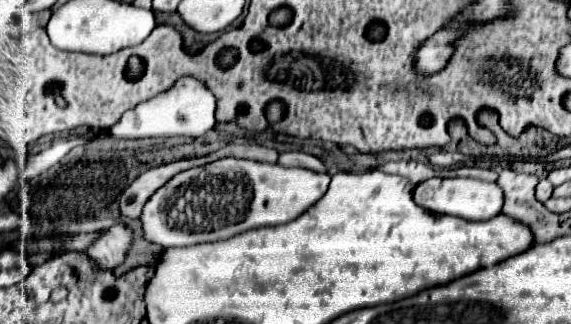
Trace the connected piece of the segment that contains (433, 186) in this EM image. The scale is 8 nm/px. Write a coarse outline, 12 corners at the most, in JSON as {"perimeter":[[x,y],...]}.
{"perimeter":[[427,179],[413,201],[433,213],[487,221],[501,213],[497,183]]}

